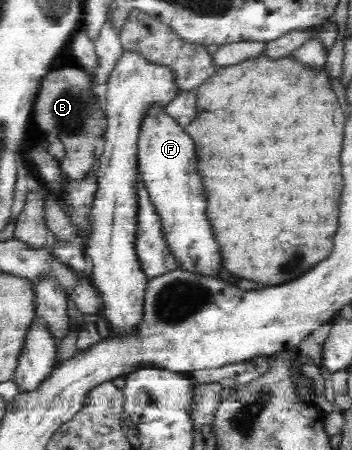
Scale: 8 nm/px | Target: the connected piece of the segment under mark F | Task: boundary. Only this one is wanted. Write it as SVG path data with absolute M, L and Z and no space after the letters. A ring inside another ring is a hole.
M151 103L145 107L145 113L141 118L138 129L138 140L136 145L137 169L142 173L143 180L146 181L151 200L157 206L157 212L163 220L163 230L165 238L169 240L175 256L181 262L181 268L193 272L203 272L211 276L217 276L220 267L220 257L216 249L215 241L211 239L211 229L207 229L207 219L205 219L205 191L201 185L201 179L197 175L195 167L195 145L193 136L187 133L186 128L181 126L170 113L166 111L164 105Z

